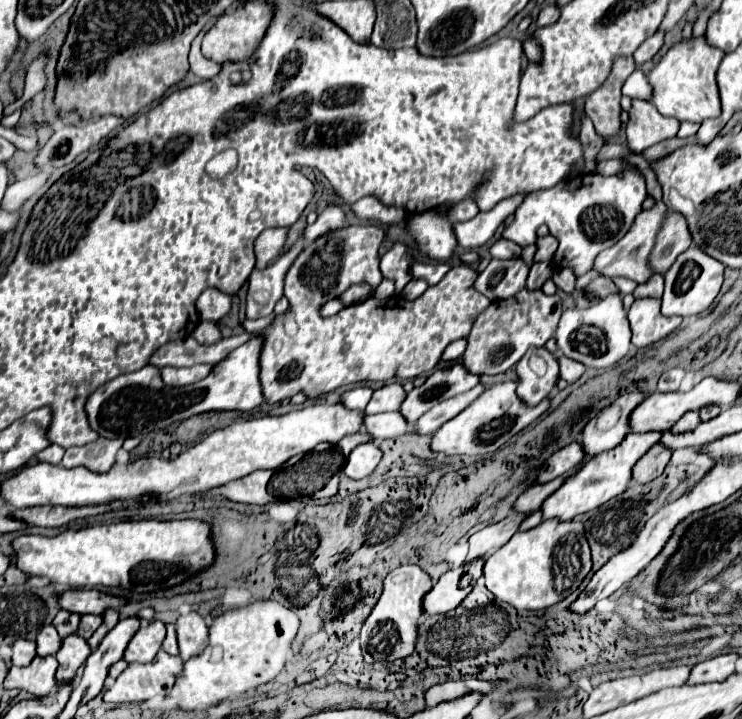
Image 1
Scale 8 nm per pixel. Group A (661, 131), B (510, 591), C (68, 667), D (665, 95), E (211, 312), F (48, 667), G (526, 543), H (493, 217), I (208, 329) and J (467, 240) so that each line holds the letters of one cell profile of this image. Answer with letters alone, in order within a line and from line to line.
A
B G
C
D
E
F
H J
I

